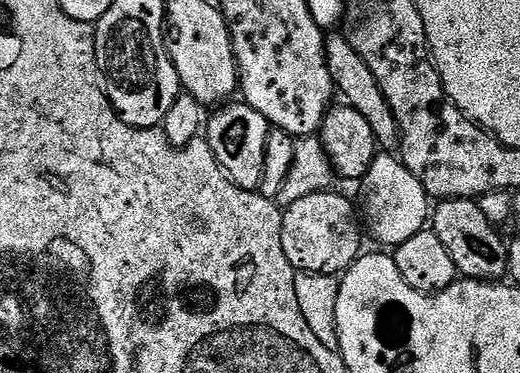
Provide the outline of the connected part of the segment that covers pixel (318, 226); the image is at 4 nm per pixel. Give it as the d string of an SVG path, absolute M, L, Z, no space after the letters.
M335 189L318 191L301 201L293 201L283 211L281 245L285 245L285 257L295 266L296 272L325 273L336 277L355 264L361 254L364 232L361 219L355 216L355 207Z

